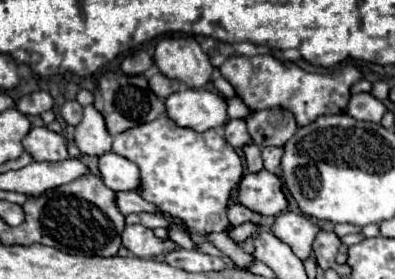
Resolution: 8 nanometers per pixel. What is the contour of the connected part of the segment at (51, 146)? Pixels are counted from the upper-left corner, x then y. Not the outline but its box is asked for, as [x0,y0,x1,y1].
[23,127,69,161]

